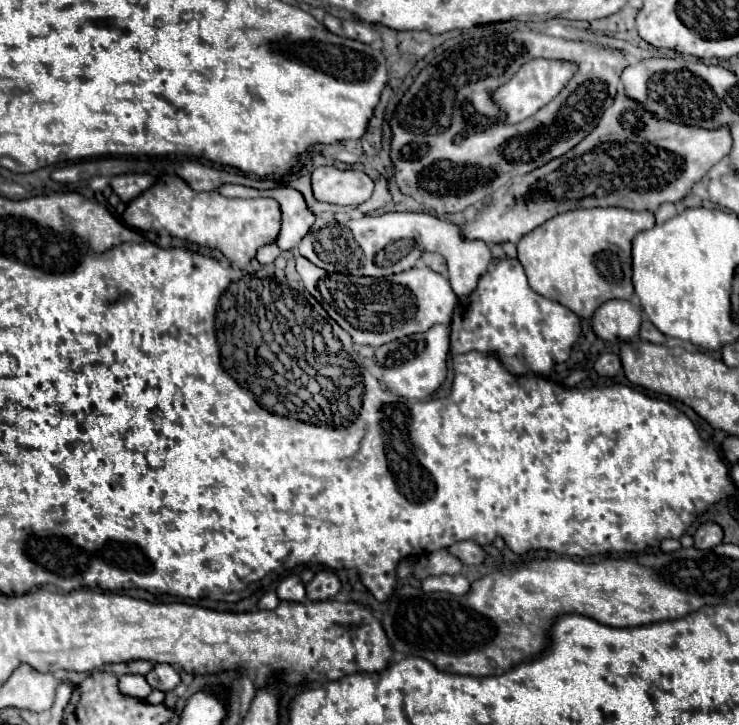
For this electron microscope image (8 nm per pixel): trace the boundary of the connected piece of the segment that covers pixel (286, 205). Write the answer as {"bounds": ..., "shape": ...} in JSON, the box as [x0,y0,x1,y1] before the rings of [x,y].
{"bounds":[218,184,315,250],"shape":[[[227,184],[221,186],[218,192],[227,198],[275,198],[281,208],[281,228],[277,238],[277,246],[281,250],[295,248],[315,222],[315,216],[307,208],[303,194],[287,185],[275,190],[255,190],[239,184]]]}

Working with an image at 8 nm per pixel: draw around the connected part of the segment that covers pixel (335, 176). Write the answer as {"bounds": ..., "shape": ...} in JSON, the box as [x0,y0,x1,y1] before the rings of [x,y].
{"bounds":[311,166,373,206],"shape":[[[321,166],[311,176],[313,194],[319,202],[359,206],[367,202],[373,194],[373,180],[365,172],[337,170],[331,166]]]}

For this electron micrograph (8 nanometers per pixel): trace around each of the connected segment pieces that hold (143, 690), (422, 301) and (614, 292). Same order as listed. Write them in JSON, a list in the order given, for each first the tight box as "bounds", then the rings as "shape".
[{"bounds":[119,674,151,698],"shape":[[[125,674],[119,678],[119,688],[123,694],[127,696],[135,696],[135,698],[147,698],[151,694],[151,686],[147,684],[145,676],[141,674]]]},{"bounds":[297,256,457,346],"shape":[[[297,256],[297,272],[313,298],[341,328],[351,334],[355,344],[383,346],[395,338],[429,330],[435,324],[449,324],[457,304],[457,296],[449,280],[423,264],[387,278],[359,278],[329,274],[307,258]]]},{"bounds":[517,208,655,318],"shape":[[[579,208],[549,218],[543,226],[525,234],[517,242],[517,258],[525,268],[529,286],[567,306],[579,318],[591,314],[607,300],[631,300],[631,240],[637,232],[655,226],[651,212],[633,212],[623,208]]]}]

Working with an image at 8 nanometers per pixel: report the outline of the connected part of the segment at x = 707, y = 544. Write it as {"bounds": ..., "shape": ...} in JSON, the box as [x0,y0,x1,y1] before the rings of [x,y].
{"bounds":[695,524,723,550],"shape":[[[701,524],[699,530],[695,532],[695,548],[699,550],[711,550],[711,546],[717,546],[723,538],[723,530],[717,524]]]}

